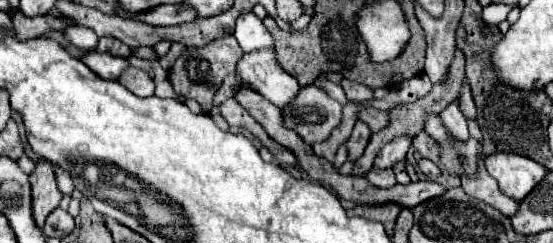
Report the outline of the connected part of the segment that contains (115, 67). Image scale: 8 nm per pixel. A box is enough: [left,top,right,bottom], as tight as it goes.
[81,52,129,80]

